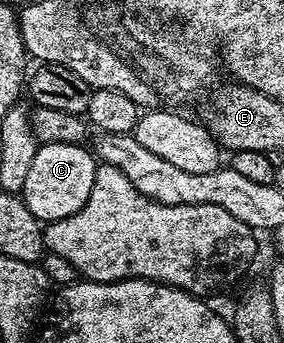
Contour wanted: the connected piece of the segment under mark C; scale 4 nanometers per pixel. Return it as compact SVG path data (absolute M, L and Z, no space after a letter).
M50 143L40 145L34 155L34 164L30 167L22 200L28 210L42 223L66 219L66 215L74 215L90 199L90 191L96 182L97 158L91 152L87 153L84 145L67 145L66 143Z

